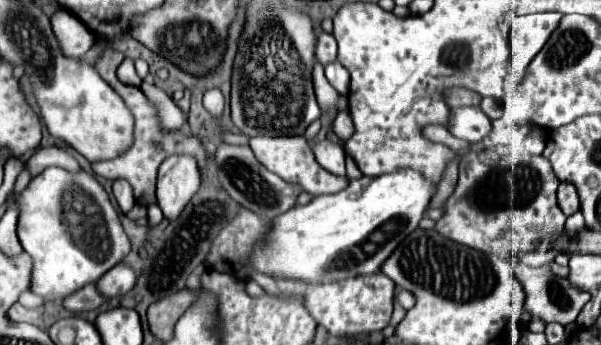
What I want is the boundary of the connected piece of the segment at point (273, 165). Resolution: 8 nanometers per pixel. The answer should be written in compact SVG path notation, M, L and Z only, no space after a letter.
M294 135L294 137L252 137L250 139L250 147L256 155L256 159L272 173L280 175L282 179L286 179L288 183L296 183L300 185L306 193L310 195L326 195L326 193L338 193L342 189L348 187L348 177L338 177L328 173L324 167L318 165L318 161L314 159L314 153L308 145L308 141L302 135Z

